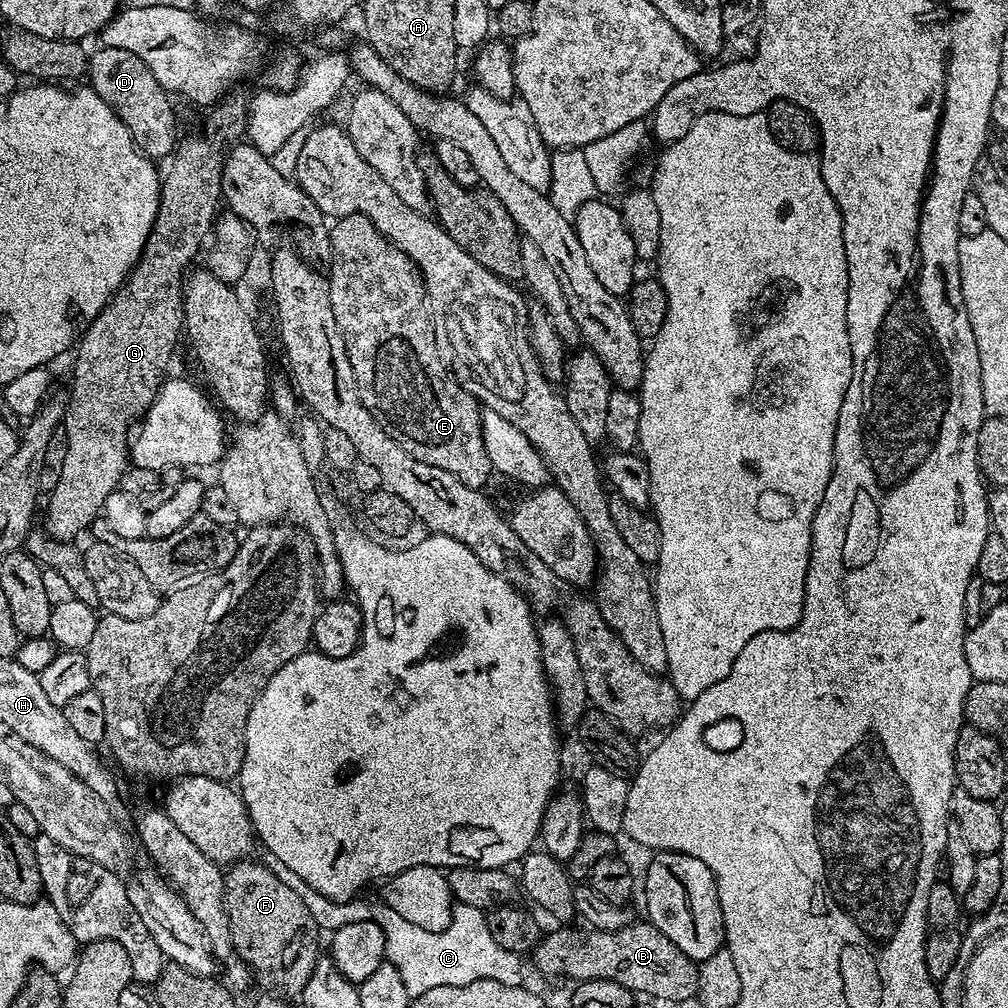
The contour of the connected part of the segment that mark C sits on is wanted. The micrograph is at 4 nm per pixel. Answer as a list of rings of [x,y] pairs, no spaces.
[[[272,858],[266,865],[278,879],[290,886],[290,890],[294,890],[294,894],[298,894],[298,898],[302,898],[302,902],[306,902],[306,910],[310,910],[317,929],[335,930],[350,922],[363,920],[376,923],[384,931],[388,947],[387,959],[402,974],[409,998],[420,996],[426,990],[434,990],[434,986],[469,984],[475,980],[493,980],[506,986],[517,986],[521,983],[521,957],[510,950],[502,950],[502,946],[494,942],[485,913],[480,908],[457,907],[452,913],[451,922],[443,930],[418,928],[414,931],[412,924],[406,922],[402,914],[395,912],[386,903],[368,905],[364,898],[353,898],[343,902],[331,900],[326,898],[326,894],[314,890],[302,878],[298,878],[298,874],[294,874],[294,870],[286,866],[286,862]]]

